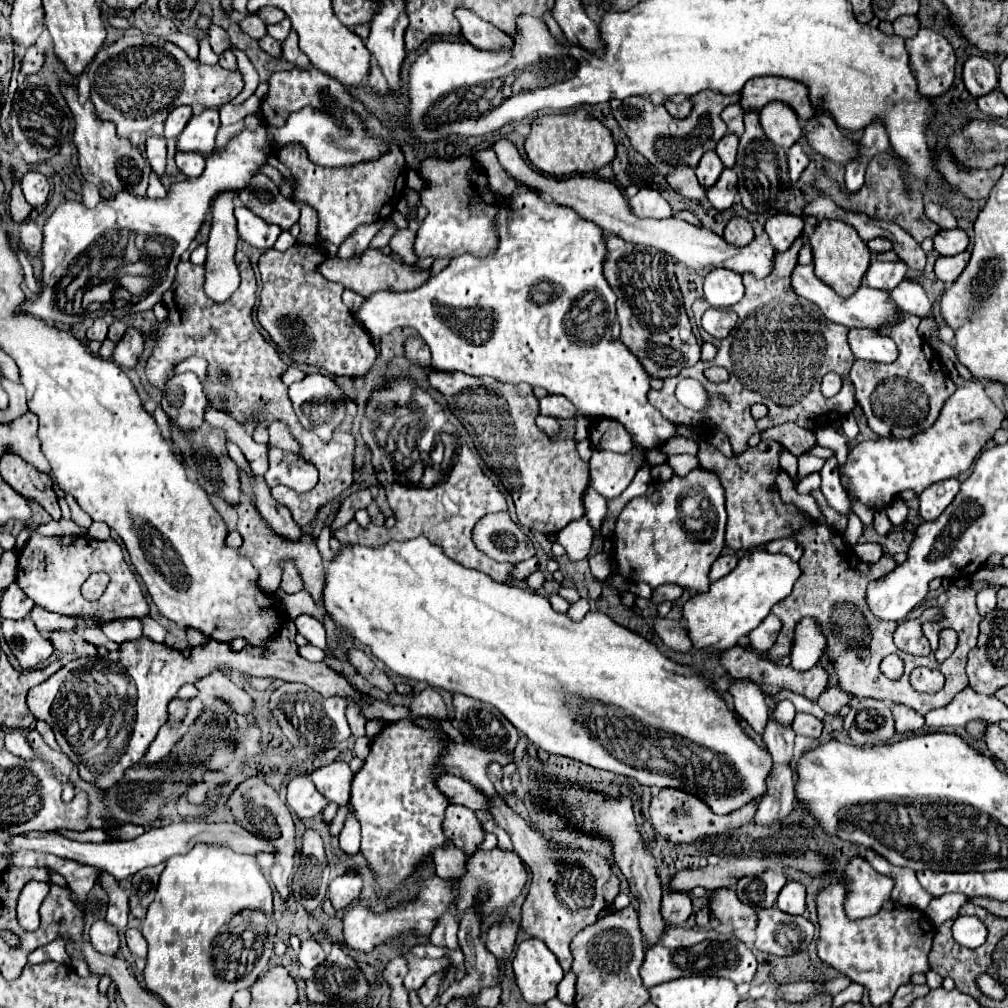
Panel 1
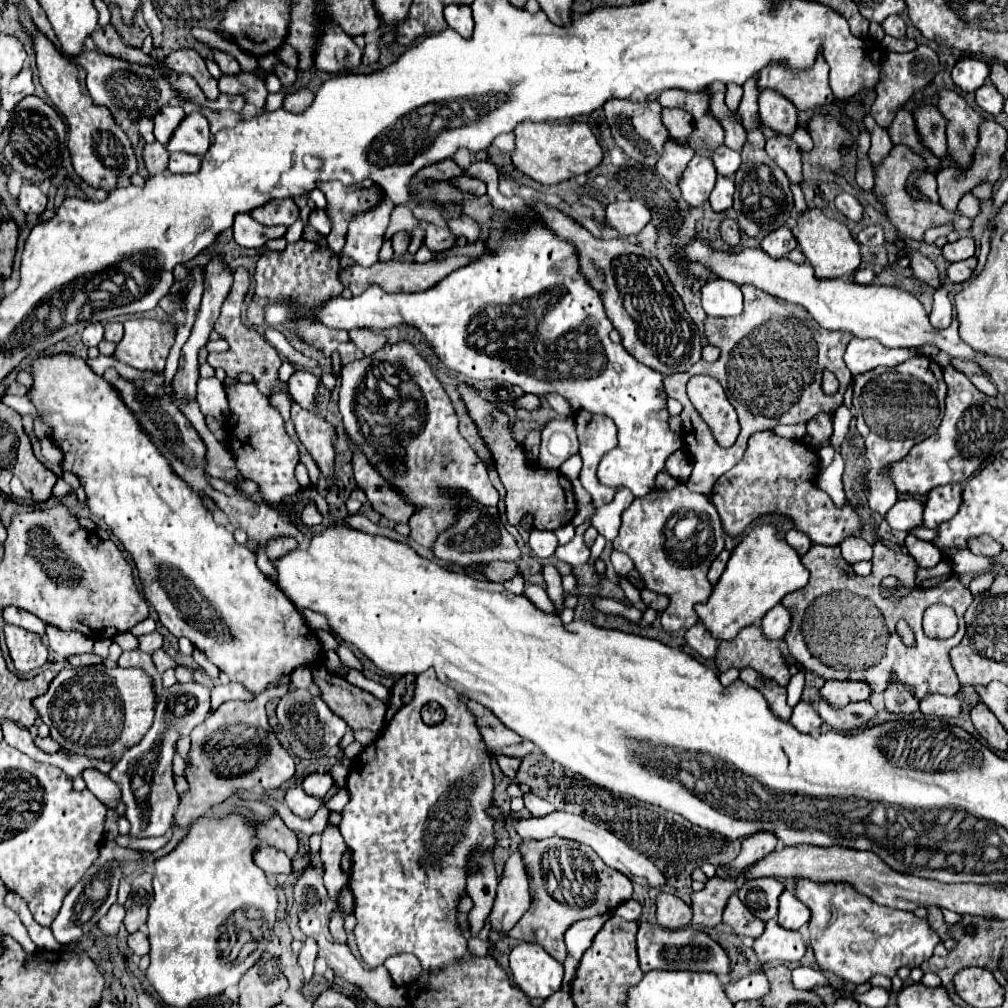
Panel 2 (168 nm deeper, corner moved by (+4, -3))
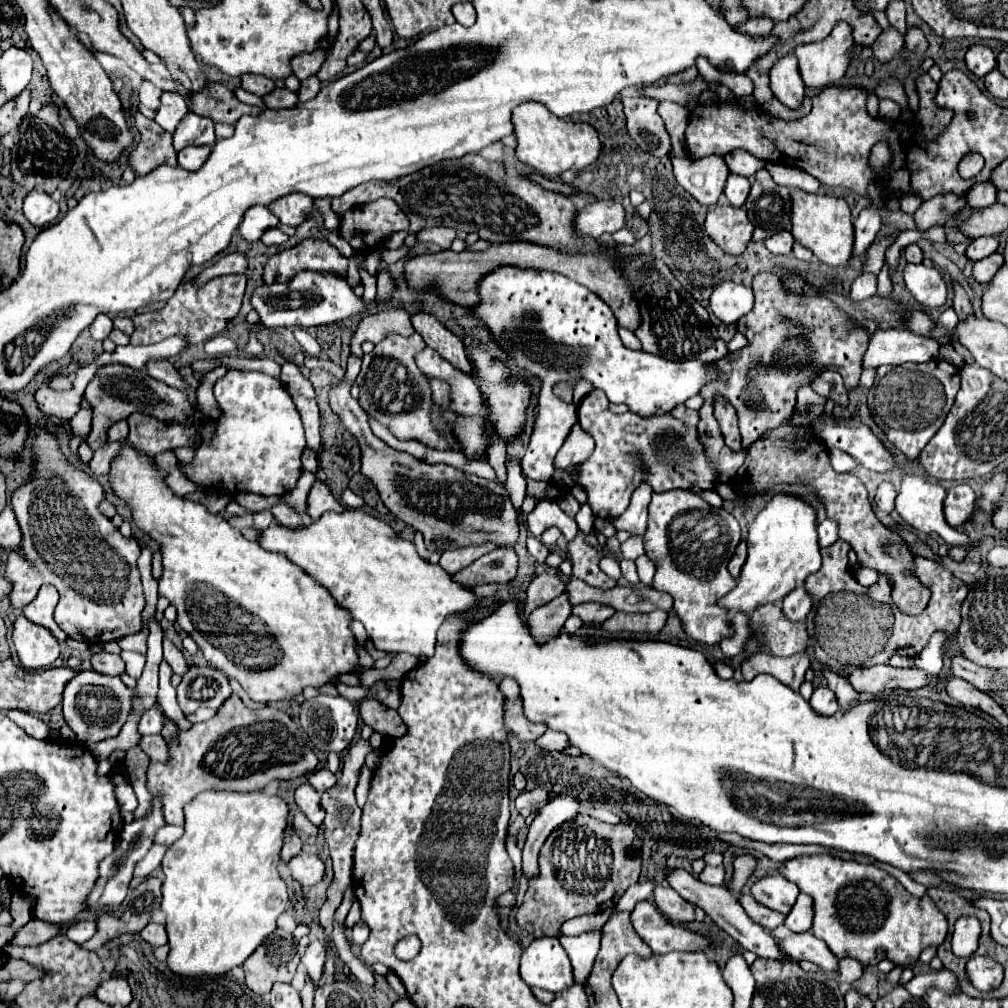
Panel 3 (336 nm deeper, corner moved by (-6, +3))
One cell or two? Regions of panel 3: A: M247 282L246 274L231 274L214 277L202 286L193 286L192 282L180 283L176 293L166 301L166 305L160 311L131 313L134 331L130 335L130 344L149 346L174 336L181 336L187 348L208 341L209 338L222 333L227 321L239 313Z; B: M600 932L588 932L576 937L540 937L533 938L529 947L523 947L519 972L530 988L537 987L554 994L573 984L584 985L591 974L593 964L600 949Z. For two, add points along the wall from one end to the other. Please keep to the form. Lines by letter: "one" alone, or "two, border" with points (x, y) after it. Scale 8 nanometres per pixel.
A: one
B: two, border (559, 938), (558, 940), (569, 959), (574, 983)

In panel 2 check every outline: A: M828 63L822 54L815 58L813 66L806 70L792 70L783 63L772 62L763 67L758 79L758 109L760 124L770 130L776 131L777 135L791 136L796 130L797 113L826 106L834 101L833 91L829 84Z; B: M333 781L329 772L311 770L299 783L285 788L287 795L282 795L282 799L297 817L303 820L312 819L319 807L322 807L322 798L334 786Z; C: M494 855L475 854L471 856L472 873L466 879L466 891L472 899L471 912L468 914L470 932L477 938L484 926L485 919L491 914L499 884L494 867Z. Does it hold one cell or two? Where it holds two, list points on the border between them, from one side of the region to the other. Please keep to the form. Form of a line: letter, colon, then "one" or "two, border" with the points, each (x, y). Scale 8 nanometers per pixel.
A: two, border (760, 90), (766, 87), (774, 89), (782, 94), (798, 110)
B: two, border (299, 783), (310, 796), (321, 799)
C: one

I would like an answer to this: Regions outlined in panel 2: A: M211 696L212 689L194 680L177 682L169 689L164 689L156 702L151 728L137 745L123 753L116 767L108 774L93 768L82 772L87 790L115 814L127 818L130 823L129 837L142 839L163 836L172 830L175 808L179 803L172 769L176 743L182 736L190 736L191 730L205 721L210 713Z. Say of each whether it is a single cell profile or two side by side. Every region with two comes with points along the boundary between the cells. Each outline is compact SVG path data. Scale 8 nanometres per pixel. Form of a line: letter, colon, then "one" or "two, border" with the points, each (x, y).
A: two, border (108, 774), (121, 791), (122, 801), (125, 805), (124, 815)

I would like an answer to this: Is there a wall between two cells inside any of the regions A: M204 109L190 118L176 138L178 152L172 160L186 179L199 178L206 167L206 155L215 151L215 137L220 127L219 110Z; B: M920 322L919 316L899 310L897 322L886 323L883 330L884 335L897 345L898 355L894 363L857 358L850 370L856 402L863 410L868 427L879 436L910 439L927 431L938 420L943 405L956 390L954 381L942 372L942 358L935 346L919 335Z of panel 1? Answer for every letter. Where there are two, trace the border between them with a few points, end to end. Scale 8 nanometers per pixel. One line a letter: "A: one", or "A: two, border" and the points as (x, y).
A: two, border (178, 152), (197, 151), (205, 155)
B: one

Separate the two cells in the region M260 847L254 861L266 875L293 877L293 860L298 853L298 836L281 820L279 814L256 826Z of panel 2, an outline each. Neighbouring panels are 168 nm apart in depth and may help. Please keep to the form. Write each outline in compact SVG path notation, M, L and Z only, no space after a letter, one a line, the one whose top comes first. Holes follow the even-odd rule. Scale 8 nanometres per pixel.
M279 814L262 821L256 826L256 838L260 846L271 846L280 849L288 857L294 858L298 853L298 836L281 820Z
M260 846L255 852L254 861L266 875L283 875L293 877L293 860L280 849L271 846Z

